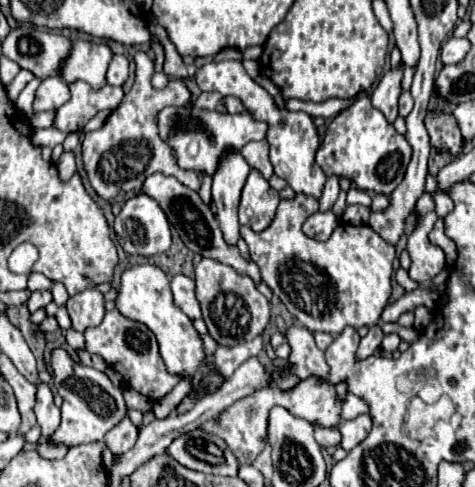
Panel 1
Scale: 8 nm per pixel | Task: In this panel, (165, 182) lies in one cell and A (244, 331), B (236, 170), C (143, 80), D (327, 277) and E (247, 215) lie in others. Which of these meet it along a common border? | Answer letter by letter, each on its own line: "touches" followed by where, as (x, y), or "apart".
A: touches (231, 267)
B: touches (222, 233)
C: touches (167, 175)
D: touches (257, 267)
E: apart

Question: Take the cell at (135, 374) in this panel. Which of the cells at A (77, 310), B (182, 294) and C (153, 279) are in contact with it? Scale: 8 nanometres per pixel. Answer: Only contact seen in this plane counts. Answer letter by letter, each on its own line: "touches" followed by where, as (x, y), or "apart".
A: touches (95, 325)
B: apart
C: touches (155, 339)

